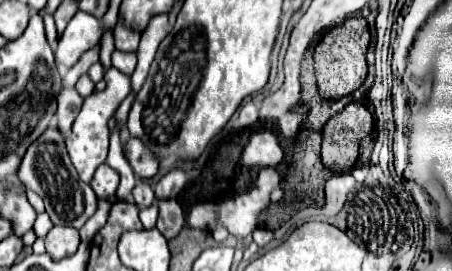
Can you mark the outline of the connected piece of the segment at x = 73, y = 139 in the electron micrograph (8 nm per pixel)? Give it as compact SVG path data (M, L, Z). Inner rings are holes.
M113 66L107 70L105 82L107 82L107 88L103 92L93 92L91 96L87 96L83 100L81 112L77 114L77 118L73 122L73 130L67 136L67 140L65 140L67 154L71 158L71 164L75 166L79 178L83 178L85 184L91 182L91 176L95 174L97 166L103 164L105 158L107 158L109 136L111 136L111 130L107 126L107 120L115 114L115 108L121 104L121 100L125 100L131 94L131 78L127 74L123 74L121 70L113 68Z

